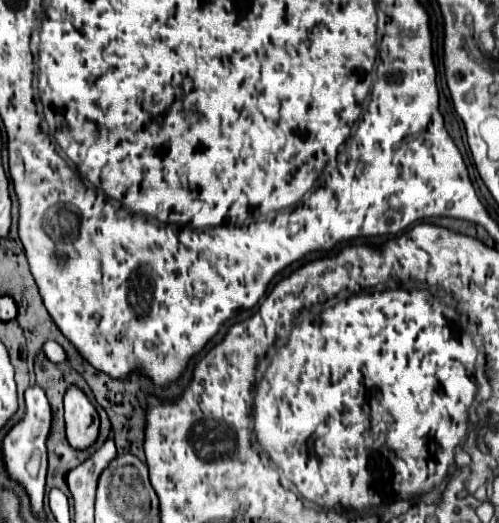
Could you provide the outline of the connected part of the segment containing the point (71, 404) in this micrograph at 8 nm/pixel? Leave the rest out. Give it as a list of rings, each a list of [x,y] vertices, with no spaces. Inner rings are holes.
[[[70,385],[64,395],[64,417],[66,417],[66,435],[74,449],[86,449],[98,437],[98,411],[86,393]]]

